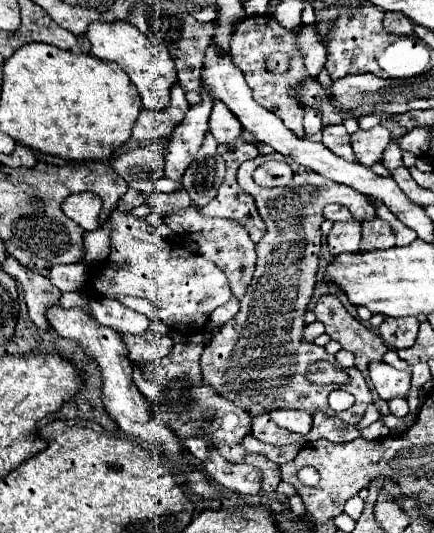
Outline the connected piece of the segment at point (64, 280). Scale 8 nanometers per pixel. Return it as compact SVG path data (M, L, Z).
M84 262L52 266L48 272L50 282L60 292L78 292L82 288L82 284L86 282L86 276L88 276L88 266Z

